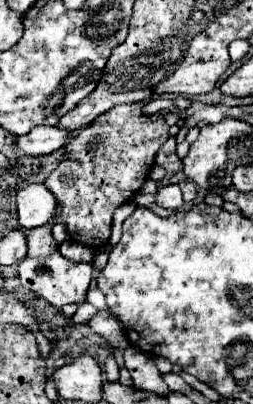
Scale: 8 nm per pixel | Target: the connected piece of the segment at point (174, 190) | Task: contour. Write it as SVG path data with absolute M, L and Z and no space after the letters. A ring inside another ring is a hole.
M170 184L170 186L158 188L158 192L156 192L156 204L160 204L162 208L168 208L168 210L182 208L184 200L182 200L180 186L178 184Z

